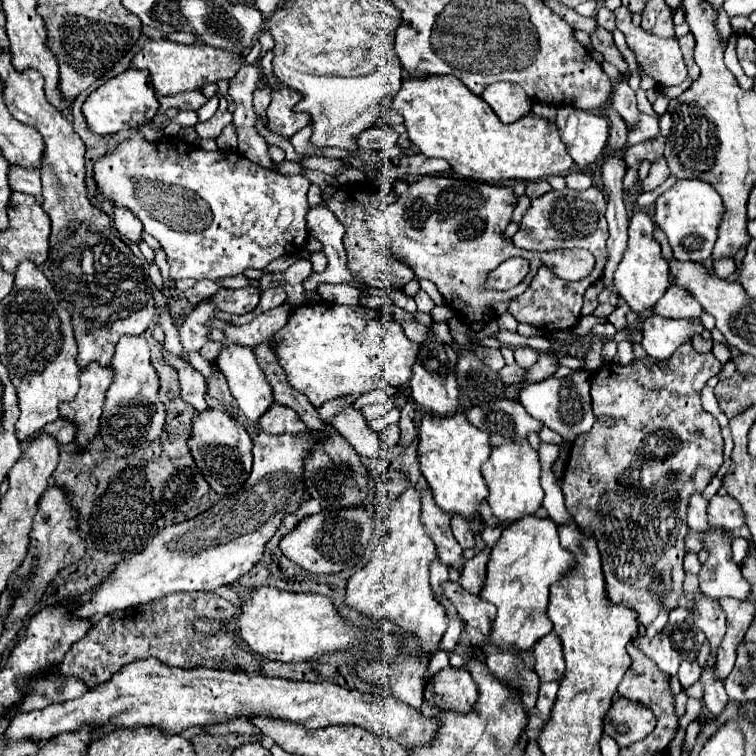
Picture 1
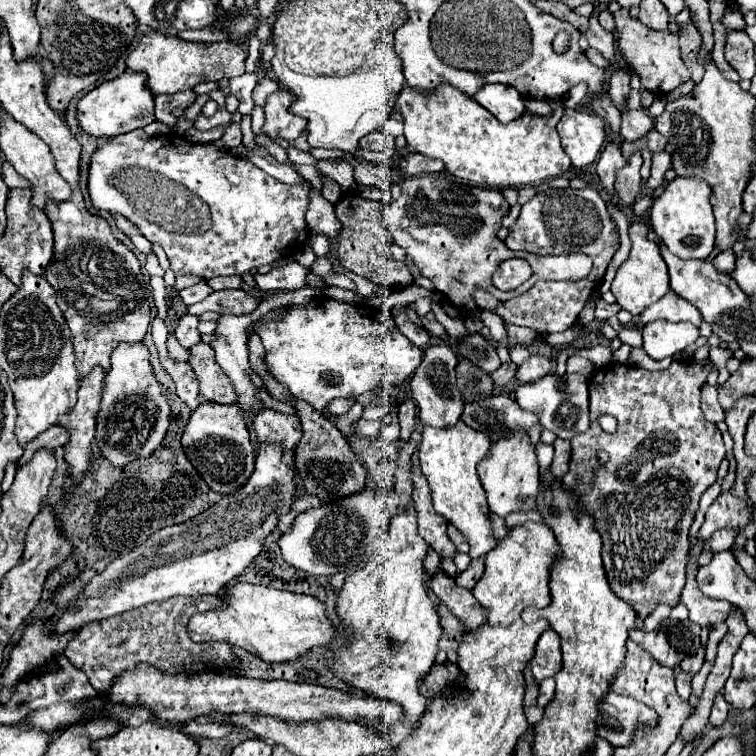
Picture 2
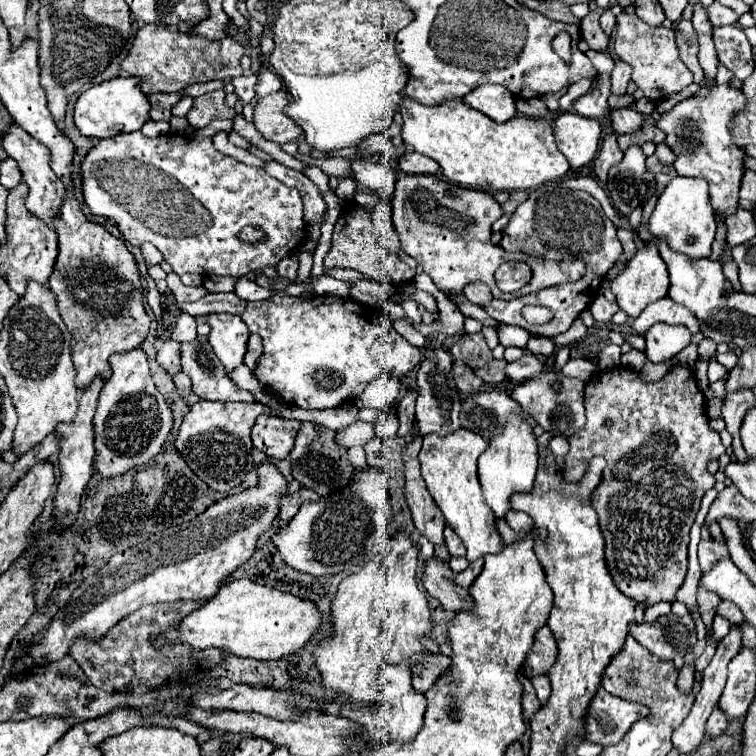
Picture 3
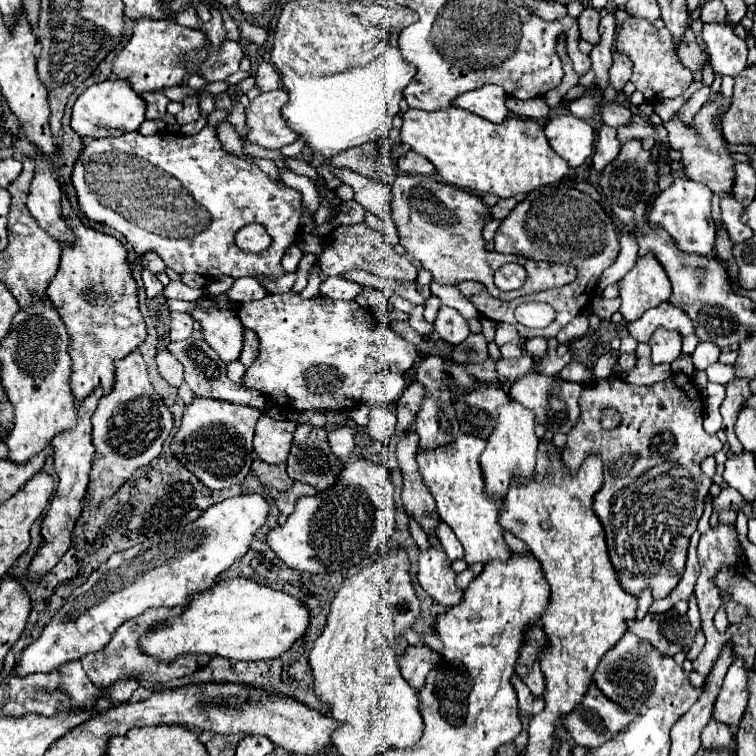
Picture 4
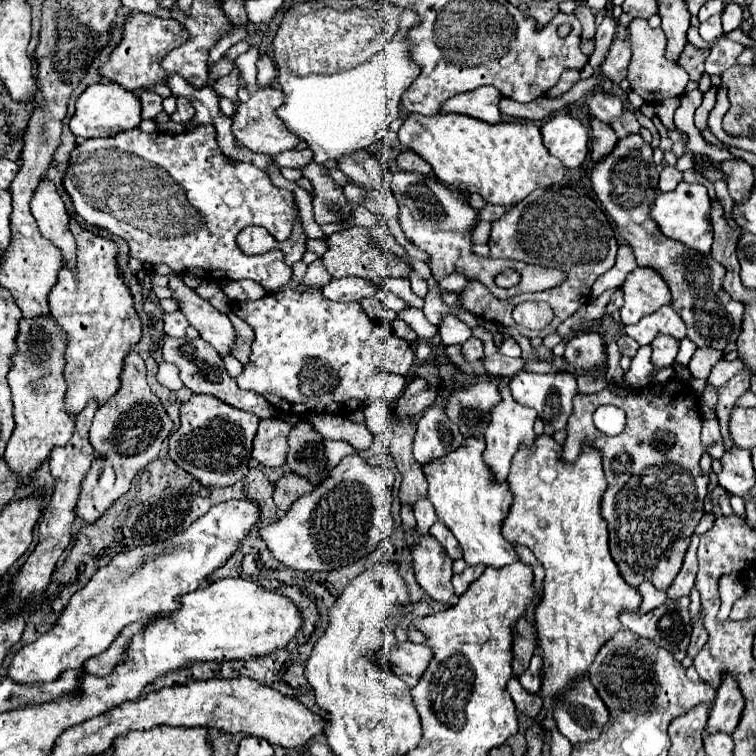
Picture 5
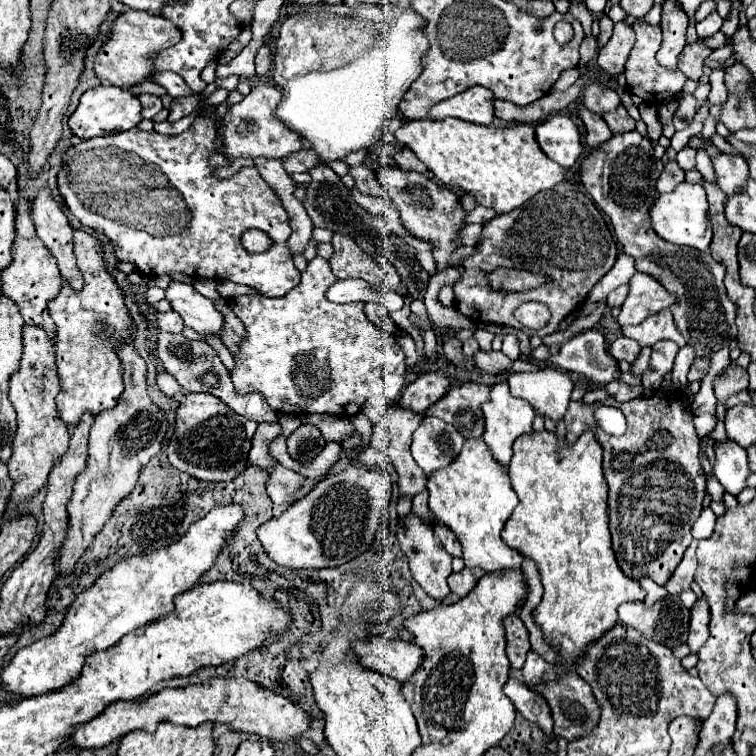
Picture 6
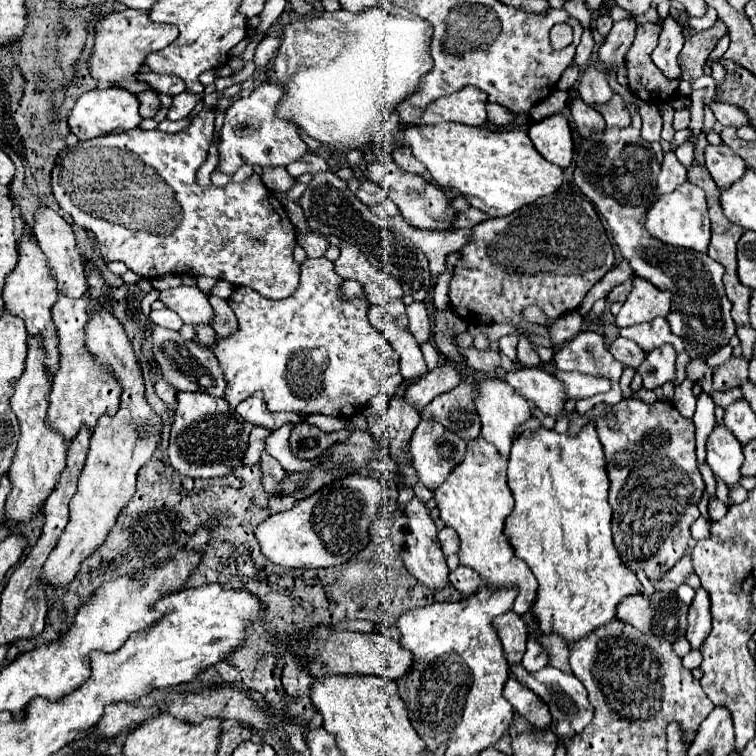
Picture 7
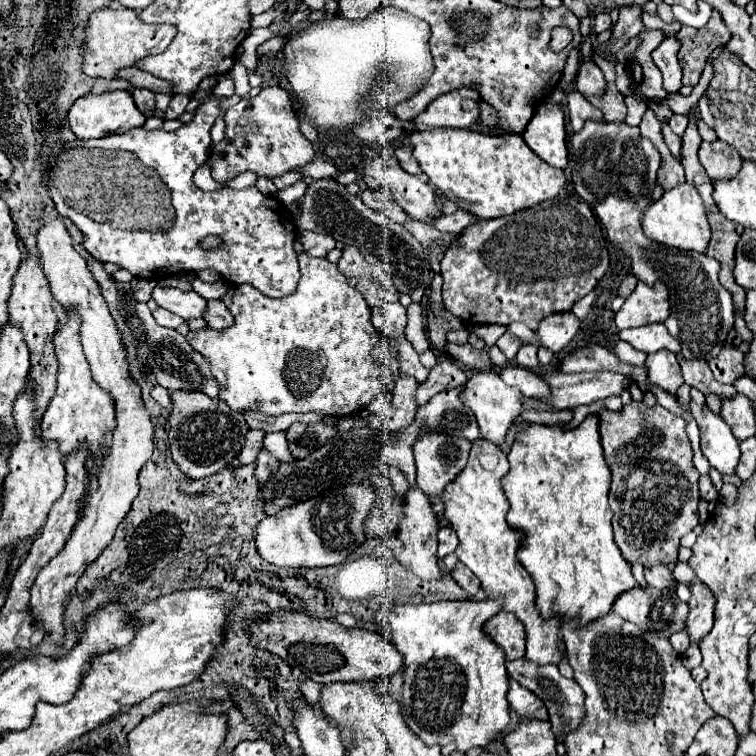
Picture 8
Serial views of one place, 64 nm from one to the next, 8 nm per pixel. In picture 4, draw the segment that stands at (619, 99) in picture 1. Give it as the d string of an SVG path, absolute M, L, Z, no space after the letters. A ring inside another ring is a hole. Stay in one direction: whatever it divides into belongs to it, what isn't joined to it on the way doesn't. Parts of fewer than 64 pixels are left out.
M612 52L612 68L608 70L608 76L610 76L610 84L616 88L616 90L622 90L624 84L630 80L632 76L632 62L626 54L620 54L620 52Z

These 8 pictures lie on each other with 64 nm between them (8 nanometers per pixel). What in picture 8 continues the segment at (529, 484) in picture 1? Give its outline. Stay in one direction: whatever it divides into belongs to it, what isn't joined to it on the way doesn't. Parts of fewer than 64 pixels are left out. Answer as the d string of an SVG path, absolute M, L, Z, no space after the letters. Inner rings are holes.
M488 370L488 372L476 372L472 374L462 392L460 392L460 400L464 402L464 406L468 406L474 416L476 416L476 422L480 426L480 436L494 442L494 444L502 444L504 442L504 436L512 424L512 420L522 414L522 408L520 408L520 392L516 392L516 388L504 384L500 380L500 376L494 372L494 370Z

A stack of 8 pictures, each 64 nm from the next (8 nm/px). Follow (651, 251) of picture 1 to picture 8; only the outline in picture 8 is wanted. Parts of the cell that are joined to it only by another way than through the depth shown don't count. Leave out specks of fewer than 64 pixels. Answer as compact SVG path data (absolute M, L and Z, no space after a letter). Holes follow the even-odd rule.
M638 282L636 290L626 298L624 306L616 312L618 330L638 328L654 322L664 322L670 316L670 294L668 288L660 282L648 286Z

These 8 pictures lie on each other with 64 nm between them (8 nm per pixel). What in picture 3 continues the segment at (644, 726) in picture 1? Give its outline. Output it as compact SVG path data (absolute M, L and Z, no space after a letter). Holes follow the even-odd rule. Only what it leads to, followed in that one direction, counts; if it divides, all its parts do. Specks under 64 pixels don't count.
M604 688L596 690L586 714L584 714L584 736L582 740L590 740L600 746L612 746L624 738L624 734L630 730L630 726L644 718L648 714L648 708L642 708L640 704L632 704L626 700L620 700Z

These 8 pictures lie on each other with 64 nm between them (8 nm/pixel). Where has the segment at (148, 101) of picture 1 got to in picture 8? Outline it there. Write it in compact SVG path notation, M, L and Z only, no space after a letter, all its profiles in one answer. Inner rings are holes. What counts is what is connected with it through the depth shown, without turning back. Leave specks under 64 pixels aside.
M124 90L116 92L102 92L102 94L86 94L74 102L74 106L68 112L68 122L72 132L80 140L90 140L90 138L104 138L108 134L122 134L128 132L136 126L142 126L146 122L146 116L138 112L132 96Z

